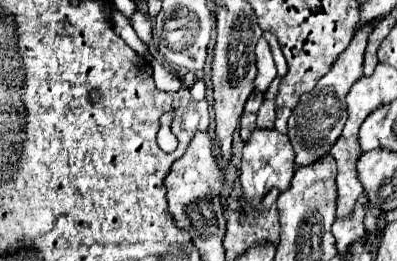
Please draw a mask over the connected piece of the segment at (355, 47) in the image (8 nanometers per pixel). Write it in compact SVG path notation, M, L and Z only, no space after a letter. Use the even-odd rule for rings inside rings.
M366 25L366 29L356 29L350 45L340 53L332 69L316 83L316 87L310 93L302 95L298 105L292 109L292 115L288 119L288 137L296 153L296 165L302 167L320 159L324 153L330 151L330 147L336 143L338 135L342 133L342 127L348 119L346 93L362 77L364 49L366 49L366 41L372 29L374 25Z

